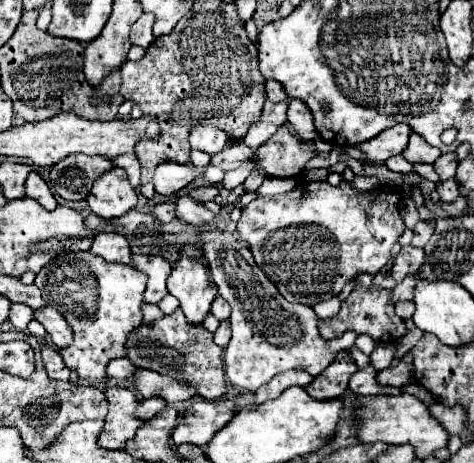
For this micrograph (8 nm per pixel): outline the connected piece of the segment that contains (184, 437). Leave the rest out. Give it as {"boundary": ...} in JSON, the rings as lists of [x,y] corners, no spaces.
{"boundary":[[[231,398],[197,402],[185,412],[171,438],[177,446],[185,442],[207,446],[207,442],[211,442],[211,438],[231,422],[235,412],[237,406]]]}

